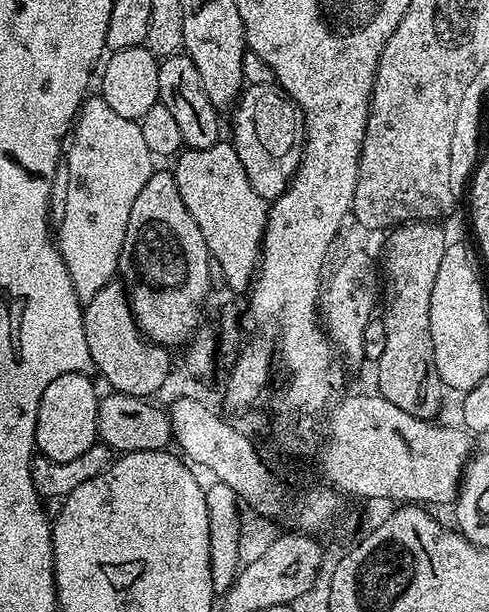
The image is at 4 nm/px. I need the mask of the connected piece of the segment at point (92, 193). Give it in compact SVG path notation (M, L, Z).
M91 96L84 101L73 123L65 159L69 162L70 171L69 196L64 201L64 216L60 228L57 228L57 245L59 255L69 268L69 278L73 280L79 301L86 304L116 277L119 257L129 228L129 212L133 212L133 200L137 200L141 188L145 188L149 176L155 173L157 159L149 152L138 121L113 112L113 108L105 104L102 96Z

